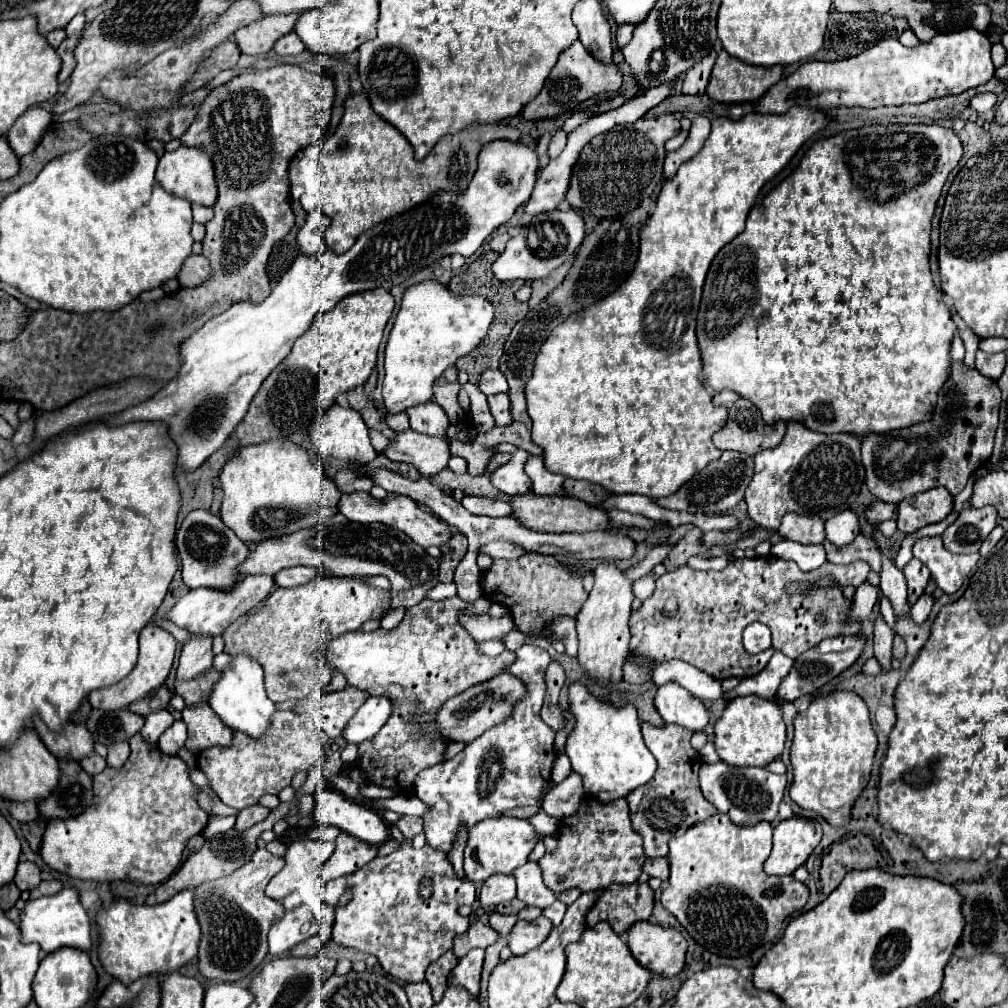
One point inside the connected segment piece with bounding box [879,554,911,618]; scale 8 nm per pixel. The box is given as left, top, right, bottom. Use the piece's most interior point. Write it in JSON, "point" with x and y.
{"point":[893,585]}

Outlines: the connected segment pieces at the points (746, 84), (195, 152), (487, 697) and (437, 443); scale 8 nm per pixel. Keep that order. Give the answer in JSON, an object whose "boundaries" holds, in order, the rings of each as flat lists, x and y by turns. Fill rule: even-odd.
{"boundaries":[[[721,50,711,72,707,96,715,102,753,102,777,84,779,78,781,66,749,66]],[[179,146,175,152,165,152,163,158,159,160,157,172,155,172,157,182,163,186,165,192,185,198,193,204,201,206,213,206,217,200,217,184,215,184,215,172,213,172,213,162,209,156,199,150,199,148,189,148,189,146]],[[501,672,489,682,473,686,463,694,445,702,445,706,437,714,437,724,441,726,441,734,445,738,453,738,455,742,471,742,477,736,481,736,485,730,505,722,505,718,509,718,509,714,513,712,513,706,521,702,525,694,527,694,525,682,519,682,519,678,513,678,509,672]],[[413,430,397,434,395,442,385,450,385,456,389,460,415,466,421,478,433,478,451,458,449,440,445,436,433,438]]]}

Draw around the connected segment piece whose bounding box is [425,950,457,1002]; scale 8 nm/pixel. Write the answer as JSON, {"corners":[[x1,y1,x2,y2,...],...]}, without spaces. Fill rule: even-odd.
{"corners":[[451,950,447,954,443,954,439,960,435,960,433,964,429,964,425,980,429,982,429,986,433,990,433,1000,435,1002,441,1002,443,992,447,990,447,976,455,966,457,966,457,958]]}

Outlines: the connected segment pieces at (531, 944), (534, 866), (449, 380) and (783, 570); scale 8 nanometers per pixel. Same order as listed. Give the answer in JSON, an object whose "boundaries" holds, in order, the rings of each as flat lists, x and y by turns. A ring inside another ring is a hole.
{"boundaries":[[[539,916,537,920,533,922,525,922,525,920,519,920,511,934,509,934,509,948,513,954,525,954,533,948,537,948,551,932,553,924,545,918,545,916]],[[527,862,525,866,519,866,513,872,513,876,517,880,517,898,527,906,545,910,557,900,555,892,545,886,541,878,541,868,537,862]],[[449,366,449,370,445,370,445,374,441,374,441,378,435,382,433,386,433,400,445,410,449,422,461,422,463,420,463,410,457,402,457,392,459,392,459,382,457,382,457,368]],[[761,556,761,558,755,558,755,560,743,558,743,560,737,560,737,562,729,564,721,572,711,572,711,570,709,572,699,572,699,570,689,568,689,566,671,570,671,572,663,574,661,578,657,578,657,588,655,588,653,596,647,598,639,610,631,612,631,618,629,618,631,640,629,640,629,656,627,656,625,666,623,666,623,680,629,682,629,684,649,682,649,666,645,666,645,664,639,666,639,664,633,662,633,658,639,658,639,656,653,662,653,664,677,658,677,660,683,660,683,662,689,662,689,664,697,666,699,670,703,670,705,674,709,674,717,680,731,678,731,676,745,678,745,676,759,674,767,666,767,662,769,662,769,658,773,656,775,650,783,652,789,658,797,658,803,652,807,652,809,648,817,646,825,638,841,636,841,634,857,634,861,624,855,622,855,624,845,626,845,618,847,618,849,608,851,608,851,600,843,598,839,586,861,586,869,572,871,572,871,566,863,560,851,562,847,566,837,566,837,564,825,562,821,568,817,568,813,572,801,572,795,562,773,558,773,556],[823,576,835,578,837,586,813,588,807,594,787,594,787,584,789,582,809,584,809,582,815,582],[819,616,825,616,823,624,817,622],[751,622,761,622,761,624,769,626,769,630,773,634,771,652,759,652,759,654,751,656,743,650,741,632]]]}

